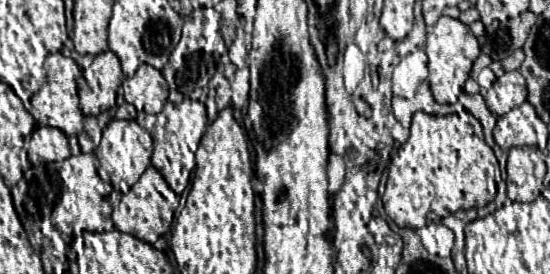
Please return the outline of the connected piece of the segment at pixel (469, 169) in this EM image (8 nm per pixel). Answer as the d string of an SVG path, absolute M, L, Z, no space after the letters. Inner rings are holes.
M464 110L461 115L428 115L424 111L414 113L410 139L400 145L396 155L390 159L386 193L382 197L388 217L398 227L410 227L417 231L431 223L442 222L448 213L460 209L484 207L492 202L497 194L497 183L502 180L498 159L494 151L484 143L482 125L476 117Z

